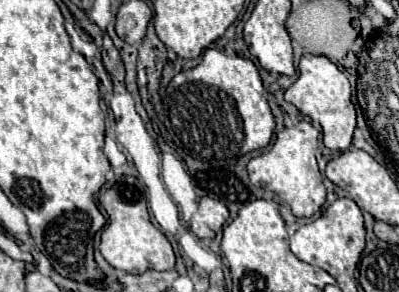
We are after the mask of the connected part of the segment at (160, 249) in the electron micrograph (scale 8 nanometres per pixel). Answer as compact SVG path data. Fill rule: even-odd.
M121 176L107 192L99 196L99 204L109 214L109 222L101 232L99 250L115 270L143 274L145 270L171 270L175 266L175 254L169 240L149 220L145 186L139 178Z

